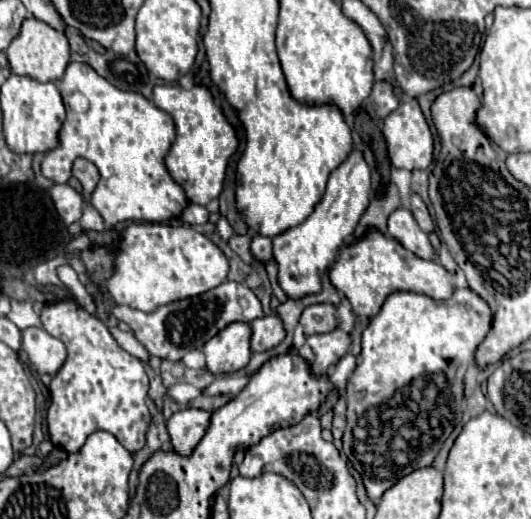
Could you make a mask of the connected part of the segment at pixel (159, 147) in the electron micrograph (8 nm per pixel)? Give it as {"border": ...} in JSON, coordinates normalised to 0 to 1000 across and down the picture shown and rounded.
{"border":[[[132,119],[109,170],[121,189],[136,177],[158,181],[169,193],[169,208],[158,220],[124,208],[113,281],[83,301],[79,335],[105,355],[124,355],[136,339],[139,308],[169,308],[188,331],[188,347],[173,370],[173,397],[203,439],[234,424],[316,428],[335,420],[354,385],[309,320],[309,301],[331,266],[328,231],[267,181],[222,173],[158,119]]]}

